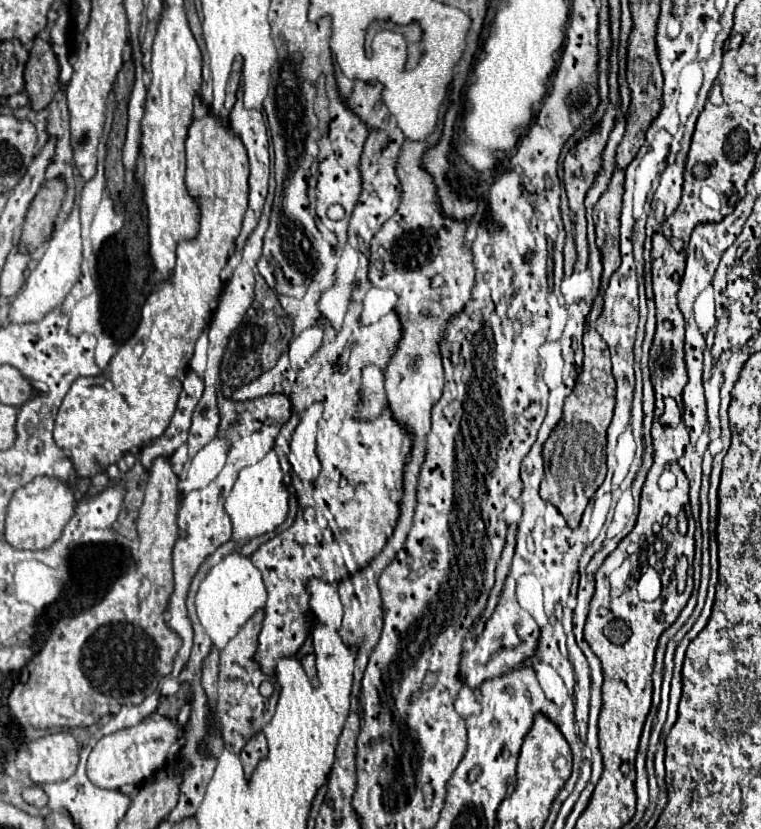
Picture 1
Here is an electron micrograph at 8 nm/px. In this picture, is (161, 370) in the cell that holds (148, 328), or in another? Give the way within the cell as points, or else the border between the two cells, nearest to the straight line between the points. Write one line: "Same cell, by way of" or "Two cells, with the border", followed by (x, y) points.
Same cell, by way of (146, 341)

